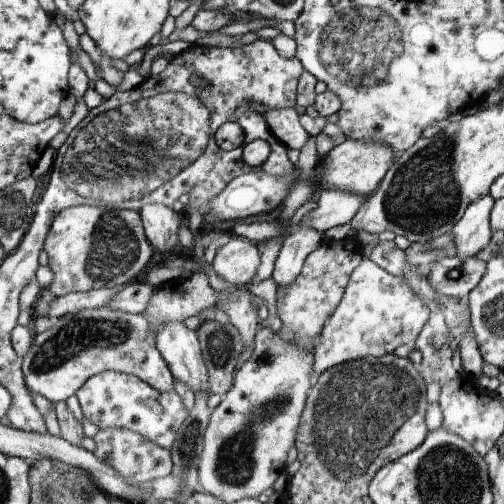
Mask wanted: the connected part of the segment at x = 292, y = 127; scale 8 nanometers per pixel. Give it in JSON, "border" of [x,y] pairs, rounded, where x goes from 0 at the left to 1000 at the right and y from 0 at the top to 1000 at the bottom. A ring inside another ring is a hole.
{"border":[[[585,212],[528,218],[532,246],[552,278],[579,298],[599,300],[611,282],[613,266],[593,238],[597,218]]]}

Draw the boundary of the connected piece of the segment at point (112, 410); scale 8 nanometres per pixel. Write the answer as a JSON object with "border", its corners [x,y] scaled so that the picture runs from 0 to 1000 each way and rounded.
{"border":[[[206,736],[183,746],[149,782],[165,823],[198,849],[254,849],[317,889],[339,893],[353,871],[357,845],[373,829],[371,804],[349,776],[317,778],[276,746],[230,736]]]}

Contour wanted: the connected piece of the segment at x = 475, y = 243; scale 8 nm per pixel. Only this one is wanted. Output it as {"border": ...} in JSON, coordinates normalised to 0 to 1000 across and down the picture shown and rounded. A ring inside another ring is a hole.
{"border":[[[960,389],[948,401],[933,405],[917,437],[897,452],[893,468],[903,470],[907,510],[917,516],[944,510],[972,482],[972,423],[982,397]]]}

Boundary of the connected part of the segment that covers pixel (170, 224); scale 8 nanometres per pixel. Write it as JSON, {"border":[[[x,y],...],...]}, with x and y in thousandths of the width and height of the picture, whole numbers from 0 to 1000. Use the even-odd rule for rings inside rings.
{"border":[[[317,403],[286,405],[276,423],[302,488],[313,502],[337,500],[353,484],[353,452],[357,452],[353,425],[341,411]]]}

